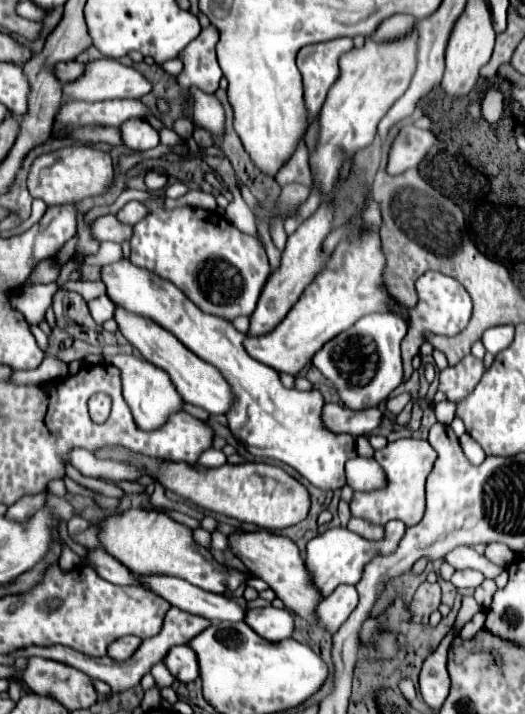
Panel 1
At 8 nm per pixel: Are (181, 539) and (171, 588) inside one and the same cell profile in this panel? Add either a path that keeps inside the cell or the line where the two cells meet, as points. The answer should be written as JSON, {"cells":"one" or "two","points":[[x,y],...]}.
{"cells":"two","points":[[146,577],[155,577],[156,575],[172,576],[173,578],[183,579],[193,586],[204,589],[204,591],[210,591],[210,593],[231,595]]}

